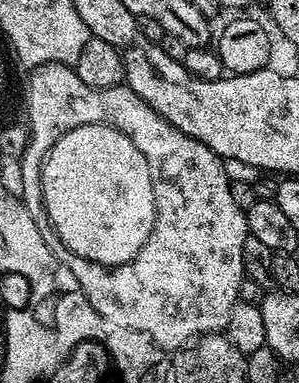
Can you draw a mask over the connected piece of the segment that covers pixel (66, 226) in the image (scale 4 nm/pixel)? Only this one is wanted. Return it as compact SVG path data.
M86 124L66 132L48 152L48 156L43 163L43 171L40 172L40 184L43 188L44 209L47 208L47 214L55 224L60 240L73 253L89 259L86 261L90 263L104 267L127 264L136 256L144 242L148 240L152 226L155 224L155 195L153 194L152 176L149 174L149 164L145 160L145 156L141 154L141 150L133 145L132 140L125 133L109 127L107 124Z

